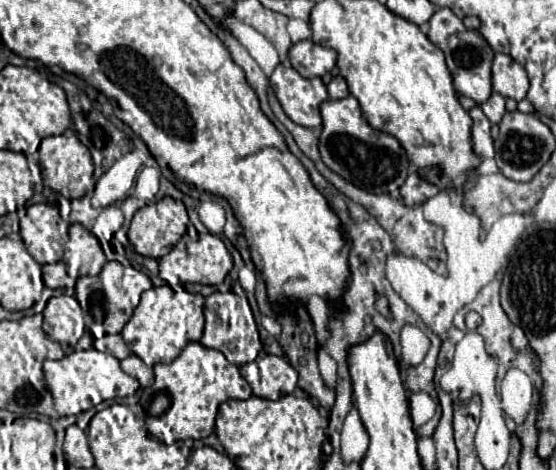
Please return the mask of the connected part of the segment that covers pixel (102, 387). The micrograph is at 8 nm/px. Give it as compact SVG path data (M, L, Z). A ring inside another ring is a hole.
M97 349L75 351L71 355L65 355L59 361L45 361L43 373L45 373L47 387L53 395L55 409L61 417L79 415L79 413L99 405L101 401L115 399L115 397L129 397L139 389L137 379L133 379L131 375L127 375L121 369L119 359L115 359L109 353L101 353Z

